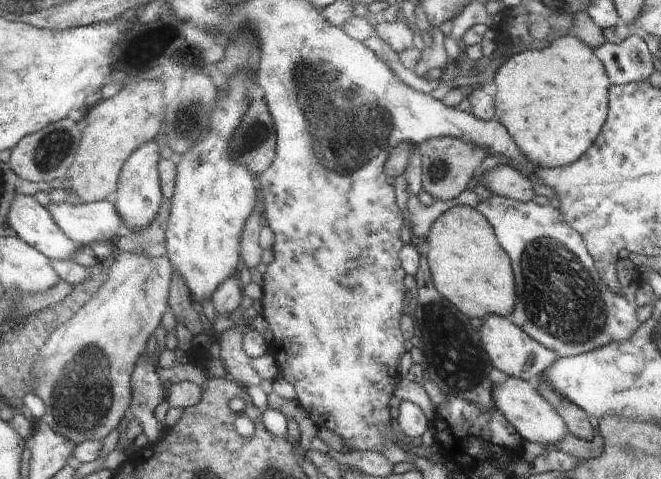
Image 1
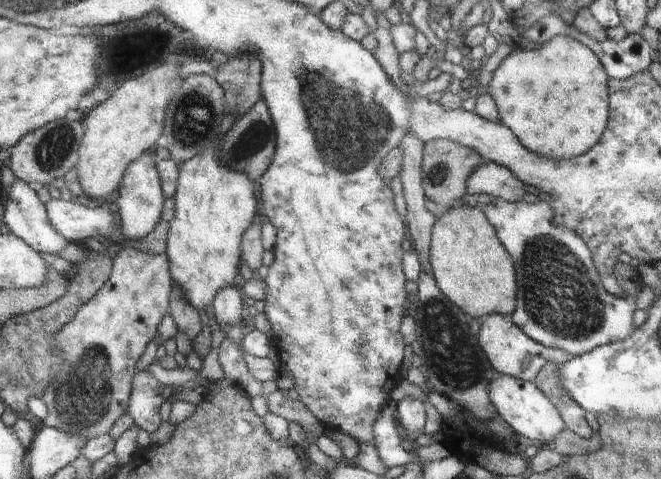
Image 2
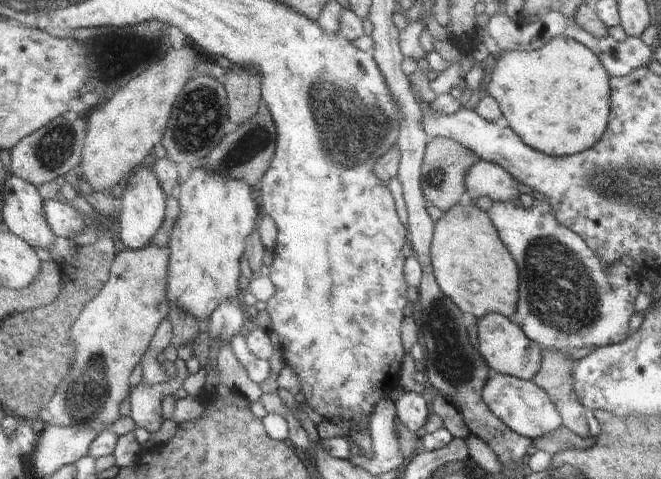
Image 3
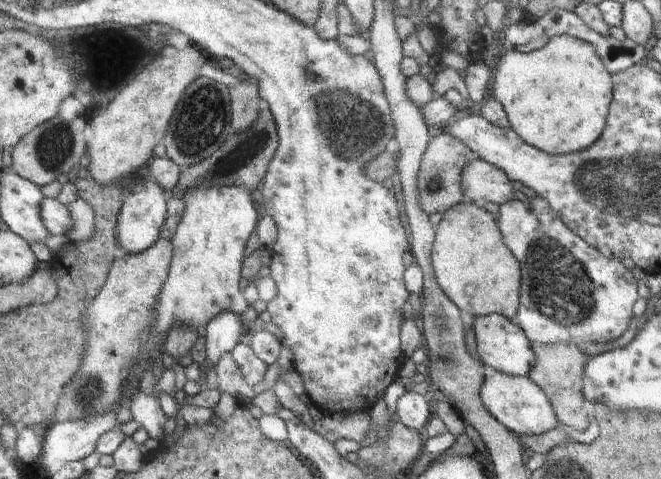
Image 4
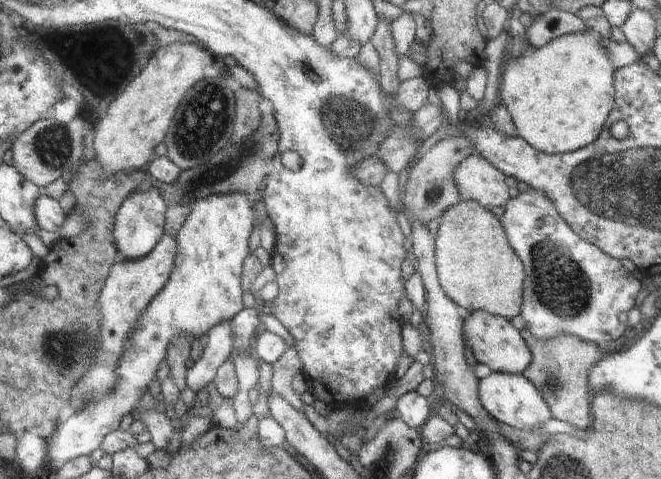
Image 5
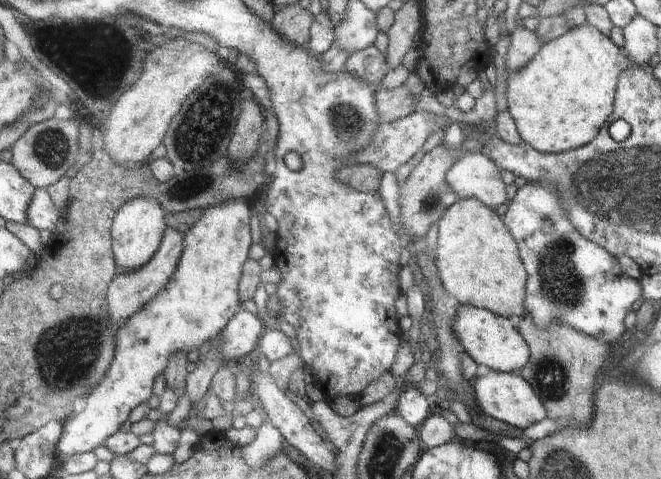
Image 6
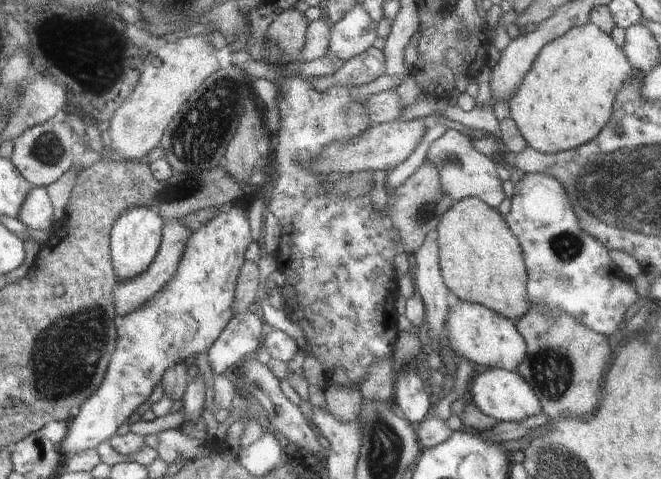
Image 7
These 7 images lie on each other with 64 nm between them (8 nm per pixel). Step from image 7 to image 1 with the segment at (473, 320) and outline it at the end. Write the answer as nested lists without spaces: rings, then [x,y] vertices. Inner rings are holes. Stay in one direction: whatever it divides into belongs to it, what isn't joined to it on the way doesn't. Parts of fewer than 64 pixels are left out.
[[[492,315],[486,318],[479,329],[479,335],[482,346],[496,371],[507,376],[524,379],[533,385],[543,370],[550,368],[560,360],[559,352],[548,350],[547,347],[536,342],[523,328],[510,322],[508,317]]]

